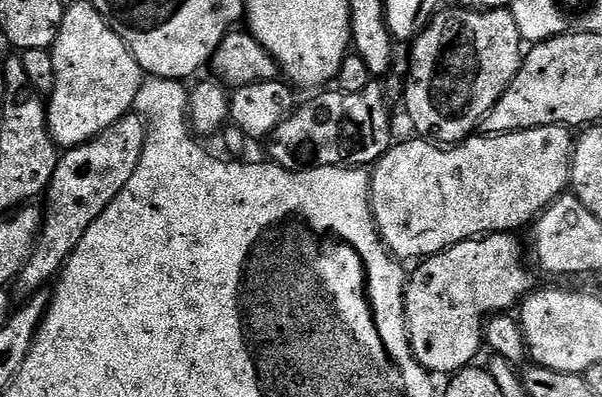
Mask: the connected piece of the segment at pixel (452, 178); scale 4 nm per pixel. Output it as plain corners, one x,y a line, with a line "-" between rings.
562,124
553,126
541,126
540,128
530,128
520,132
506,132
500,136
489,136
486,134
472,134
466,140
454,146
440,146
432,141
422,138
407,140
404,144
399,142
392,143
387,149
386,154
375,161
370,169
371,177
371,211
375,214
375,227
379,229
379,237
383,240
383,245
387,247
388,252
400,261
415,260
422,261
429,256
436,256
438,252
443,252
446,248
451,248
457,242
474,240
488,236
491,232
509,232
514,233
515,228
523,228
539,219
539,216
558,196
564,195
568,191
571,183
571,153
573,151
572,129

